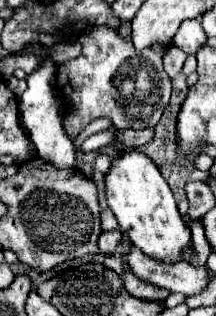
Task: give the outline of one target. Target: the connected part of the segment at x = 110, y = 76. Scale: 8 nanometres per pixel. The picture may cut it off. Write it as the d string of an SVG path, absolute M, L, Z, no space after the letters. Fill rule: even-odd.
M90 28L80 42L82 54L58 66L58 78L68 78L72 88L68 94L72 112L64 118L66 132L76 138L96 118L112 120L118 130L156 126L170 100L170 78L162 68L160 52L154 48L136 52L130 40L122 40L110 28Z

